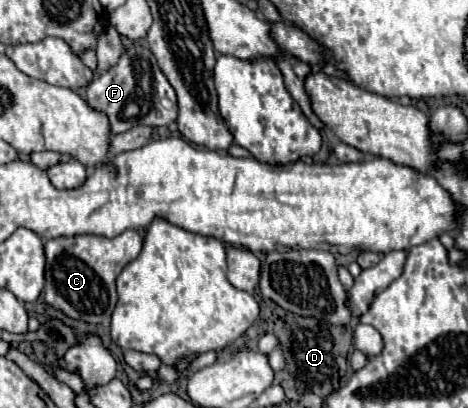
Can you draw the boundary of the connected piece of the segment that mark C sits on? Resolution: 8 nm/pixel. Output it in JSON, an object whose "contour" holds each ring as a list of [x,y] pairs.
{"contour":[[[125,230],[115,238],[103,238],[93,234],[71,236],[71,238],[53,238],[45,242],[45,302],[65,316],[89,322],[89,324],[107,324],[111,320],[113,308],[117,304],[115,278],[121,270],[137,258],[143,246],[143,236],[137,230]]]}

